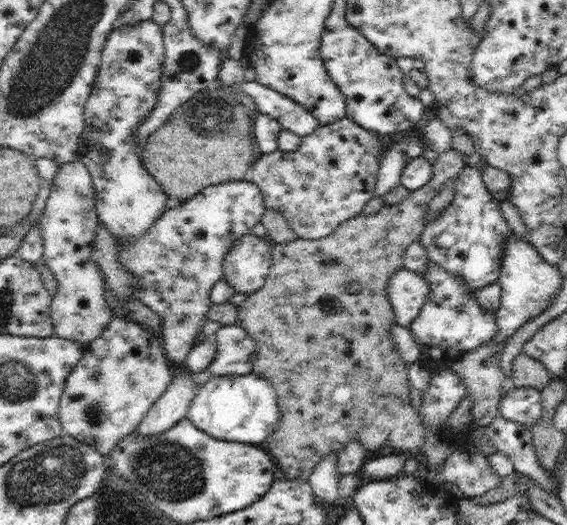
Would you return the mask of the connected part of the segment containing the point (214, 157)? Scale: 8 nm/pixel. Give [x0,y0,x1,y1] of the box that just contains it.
[141,78,258,199]

